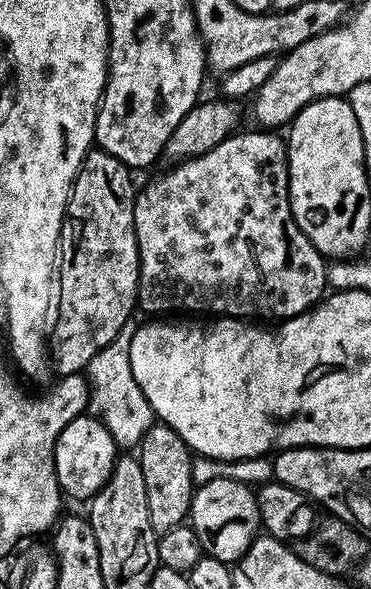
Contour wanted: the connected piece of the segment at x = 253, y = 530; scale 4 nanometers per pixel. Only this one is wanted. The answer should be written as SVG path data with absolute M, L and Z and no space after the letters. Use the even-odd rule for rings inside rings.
M217 477L196 487L191 498L189 525L200 539L206 555L215 560L234 565L249 550L255 537L260 535L259 498L256 489L249 483L233 478Z

